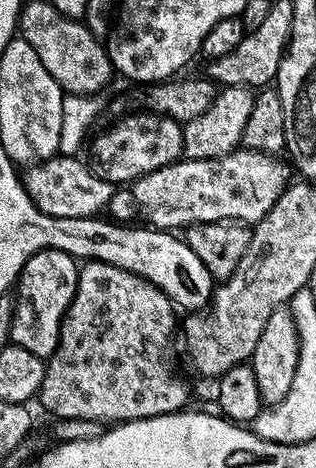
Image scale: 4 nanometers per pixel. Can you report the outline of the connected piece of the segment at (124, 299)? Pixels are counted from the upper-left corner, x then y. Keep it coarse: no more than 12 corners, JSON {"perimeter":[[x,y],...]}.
{"perimeter":[[87,260],[37,400],[62,421],[180,413],[176,306]]}

